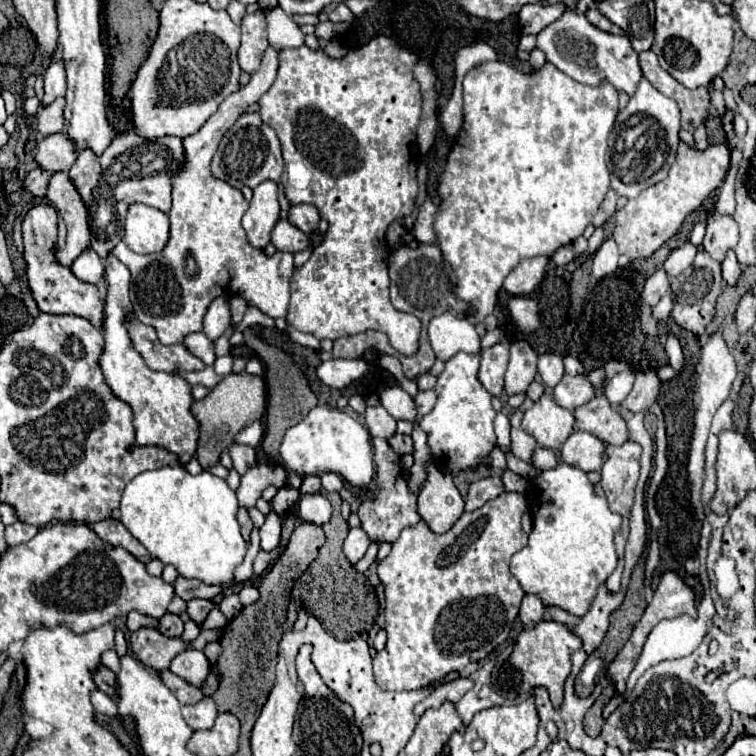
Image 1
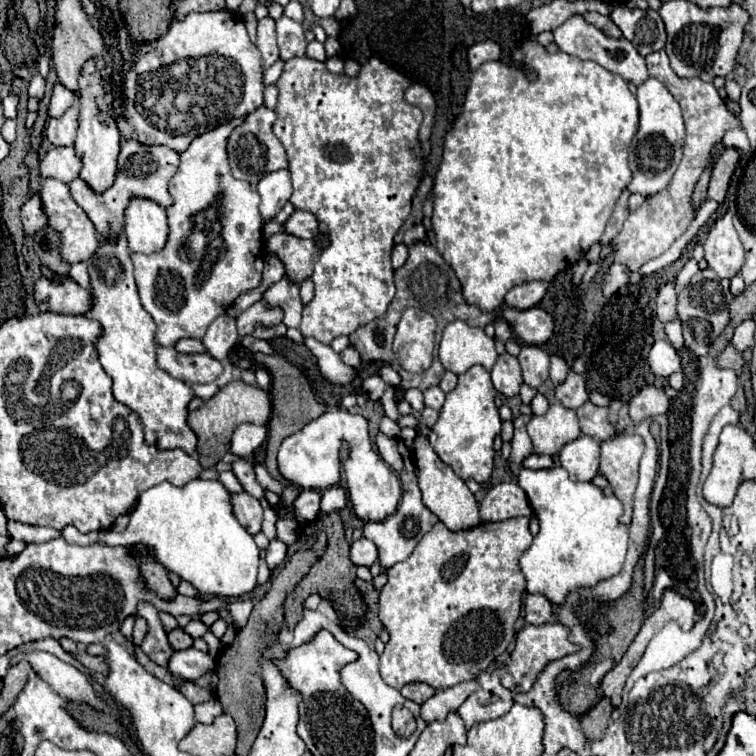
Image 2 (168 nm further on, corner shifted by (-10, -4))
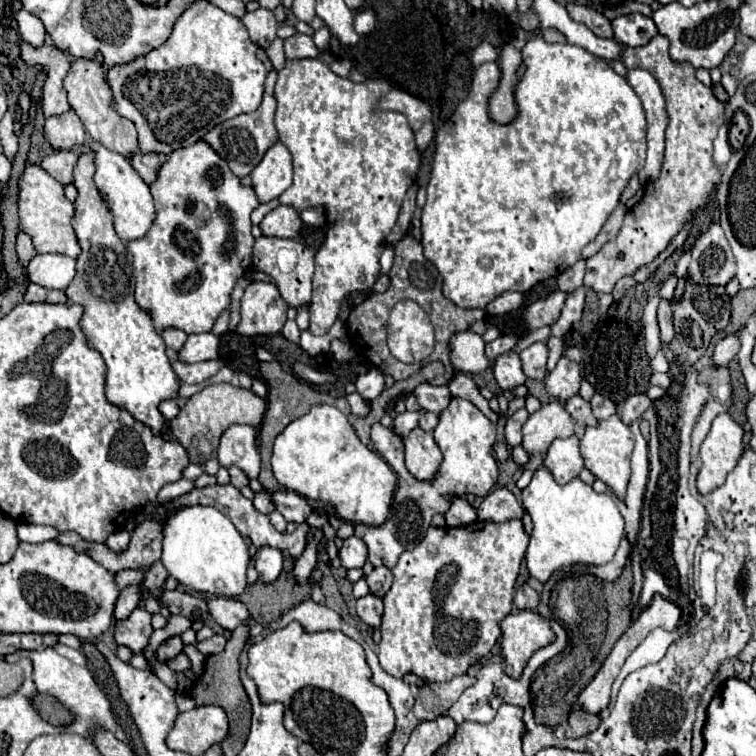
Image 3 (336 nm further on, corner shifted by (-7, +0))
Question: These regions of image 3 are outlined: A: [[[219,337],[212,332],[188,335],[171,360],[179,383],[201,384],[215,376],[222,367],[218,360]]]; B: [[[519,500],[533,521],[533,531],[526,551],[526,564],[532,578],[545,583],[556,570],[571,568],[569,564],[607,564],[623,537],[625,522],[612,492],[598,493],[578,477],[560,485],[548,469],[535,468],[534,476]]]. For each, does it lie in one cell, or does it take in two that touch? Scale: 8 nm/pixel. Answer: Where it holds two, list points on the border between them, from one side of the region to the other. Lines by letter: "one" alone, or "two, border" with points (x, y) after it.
A: two, border (174, 358), (185, 363), (217, 359)
B: one

